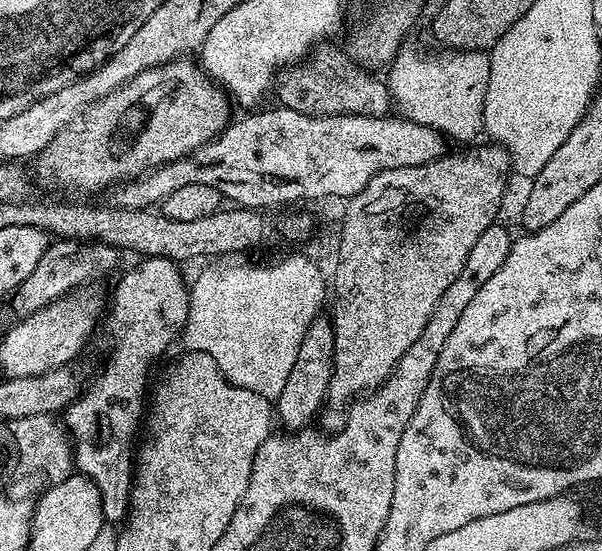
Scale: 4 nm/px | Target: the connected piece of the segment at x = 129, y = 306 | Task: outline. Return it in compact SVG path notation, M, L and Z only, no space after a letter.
M147 257L139 260L139 265L135 269L130 269L122 277L122 282L114 289L114 294L111 295L110 301L108 297L108 312L104 317L104 325L106 321L106 345L110 348L110 358L102 365L102 370L94 377L94 382L90 386L83 388L78 394L78 400L73 401L64 410L64 424L67 433L72 438L74 447L74 467L81 476L86 477L92 483L96 483L96 487L102 496L102 516L107 522L122 523L126 520L126 515L130 507L130 484L134 481L134 462L136 460L136 442L140 437L140 426L144 421L144 414L148 409L148 385L146 389L146 380L150 377L150 368L154 365L154 360L169 347L173 341L179 340L183 327L186 326L188 319L188 307L190 306L190 290L187 282L182 282L182 273L179 262L169 261L166 257Z

